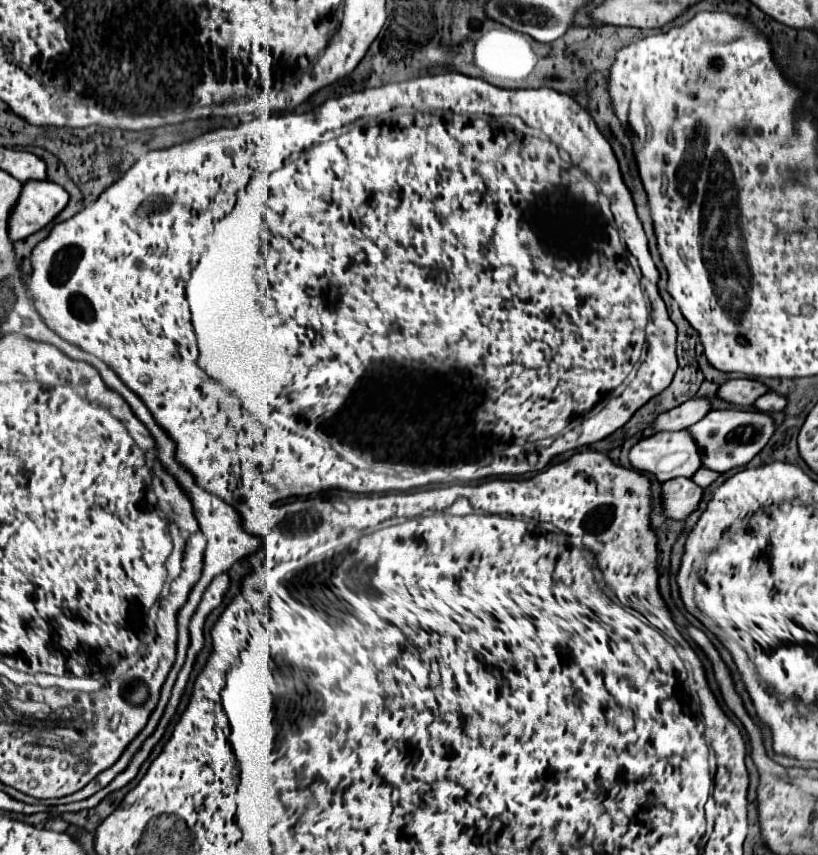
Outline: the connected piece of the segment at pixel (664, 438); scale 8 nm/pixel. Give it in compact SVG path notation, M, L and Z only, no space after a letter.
M662 431L652 437L646 437L630 449L628 459L636 471L642 471L642 473L646 471L648 475L654 475L660 483L664 483L668 479L676 479L676 477L692 477L694 471L698 471L702 465L698 447L686 431L680 431L680 433L678 431L674 431L674 433Z

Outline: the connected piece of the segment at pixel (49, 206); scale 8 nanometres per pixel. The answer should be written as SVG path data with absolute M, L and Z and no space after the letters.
M28 181L10 211L10 241L20 241L48 225L68 203L68 193L52 181Z

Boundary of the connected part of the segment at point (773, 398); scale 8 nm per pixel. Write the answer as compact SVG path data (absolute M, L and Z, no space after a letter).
M768 391L768 393L764 393L762 397L758 397L758 399L754 401L754 407L756 407L758 411L764 411L764 413L768 413L768 411L782 411L782 409L786 407L786 399L780 397L780 395L774 393L774 391Z

